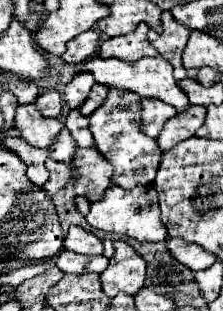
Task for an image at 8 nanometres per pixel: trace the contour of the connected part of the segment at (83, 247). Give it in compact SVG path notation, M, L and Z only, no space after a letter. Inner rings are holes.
M70 227L64 235L64 249L82 255L102 255L102 243L94 233L88 233L82 227Z

